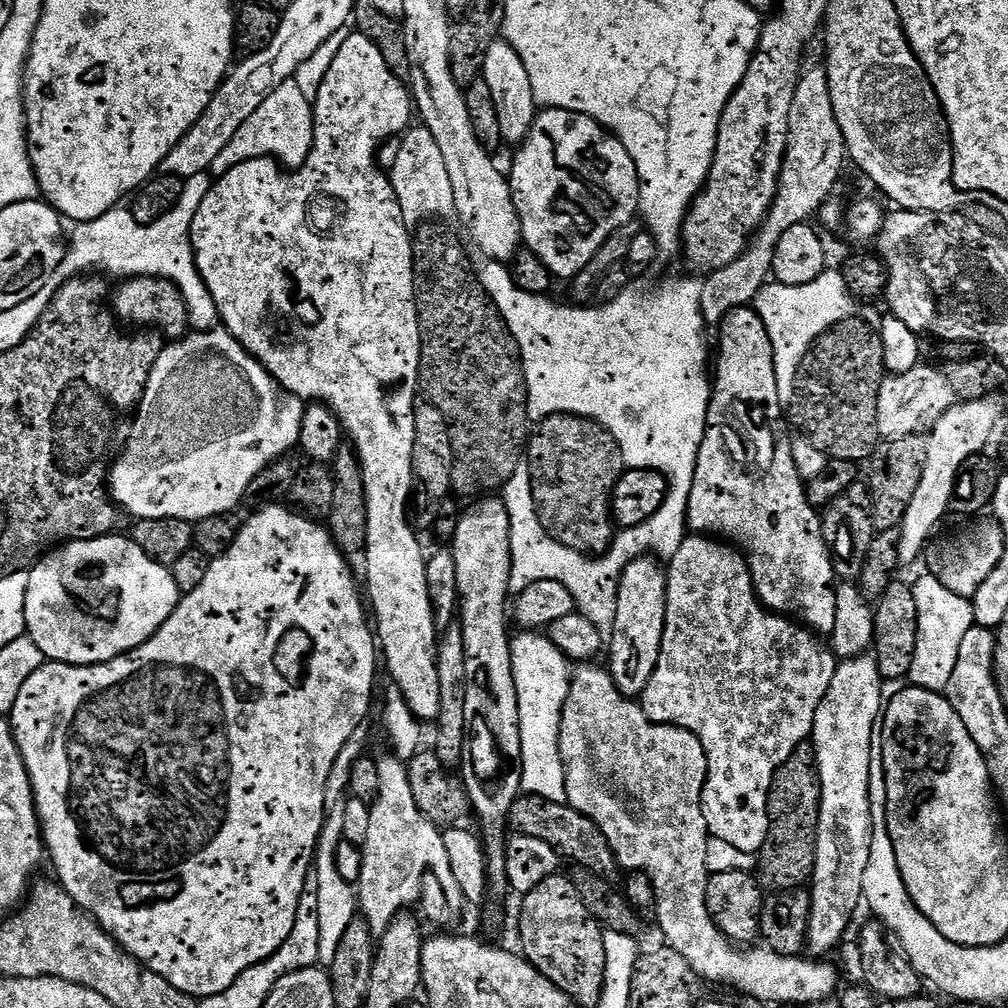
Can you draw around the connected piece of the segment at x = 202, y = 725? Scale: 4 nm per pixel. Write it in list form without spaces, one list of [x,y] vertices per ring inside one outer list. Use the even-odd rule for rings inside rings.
[[[277,502],[253,511],[252,517],[245,524],[239,525],[232,543],[224,549],[221,555],[209,563],[206,578],[202,578],[202,586],[198,586],[193,592],[181,595],[180,603],[172,611],[167,622],[142,646],[124,652],[118,658],[107,660],[101,664],[45,662],[37,672],[30,674],[30,678],[26,678],[26,686],[22,686],[22,694],[18,694],[18,702],[14,702],[10,713],[12,737],[16,739],[16,745],[28,771],[32,787],[32,801],[36,804],[36,815],[40,820],[40,831],[46,856],[49,861],[52,859],[52,864],[56,867],[55,879],[70,894],[70,898],[74,898],[77,906],[83,912],[93,916],[96,923],[120,945],[123,951],[128,952],[138,963],[143,964],[154,974],[166,978],[166,982],[170,982],[170,986],[182,990],[188,996],[197,998],[222,994],[222,990],[230,988],[242,973],[250,970],[250,966],[270,958],[274,954],[274,950],[278,950],[278,946],[282,946],[282,942],[286,942],[286,938],[290,938],[298,914],[298,902],[306,890],[304,879],[307,876],[309,879],[310,869],[313,867],[316,855],[316,843],[319,842],[320,832],[324,828],[326,778],[330,774],[330,766],[334,766],[334,758],[338,758],[338,750],[342,750],[342,746],[346,746],[350,734],[354,734],[358,725],[369,719],[367,717],[368,711],[372,708],[372,687],[376,684],[376,664],[378,668],[378,641],[370,627],[369,617],[366,615],[366,604],[362,599],[361,589],[360,592],[356,589],[357,577],[352,575],[352,569],[349,568],[347,559],[338,550],[338,546],[332,540],[332,533],[323,523],[317,522],[291,507],[288,507],[289,509],[283,508],[284,506],[283,503]]]

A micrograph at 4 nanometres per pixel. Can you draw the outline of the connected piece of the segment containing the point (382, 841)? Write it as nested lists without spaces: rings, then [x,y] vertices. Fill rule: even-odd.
[[[388,754],[385,760],[381,759],[378,763],[378,779],[378,798],[370,806],[370,831],[362,845],[361,876],[354,885],[359,915],[367,922],[376,938],[387,930],[399,912],[411,909],[419,901],[424,874],[432,872],[440,880],[444,880],[446,876],[442,867],[442,858],[446,854],[444,837],[441,829],[428,821],[422,810],[418,810],[409,765],[395,755]]]

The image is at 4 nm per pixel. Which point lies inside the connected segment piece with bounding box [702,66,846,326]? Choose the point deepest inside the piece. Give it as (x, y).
(815, 158)

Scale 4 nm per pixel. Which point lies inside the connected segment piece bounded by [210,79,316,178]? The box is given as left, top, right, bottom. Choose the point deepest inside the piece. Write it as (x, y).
(282, 129)

